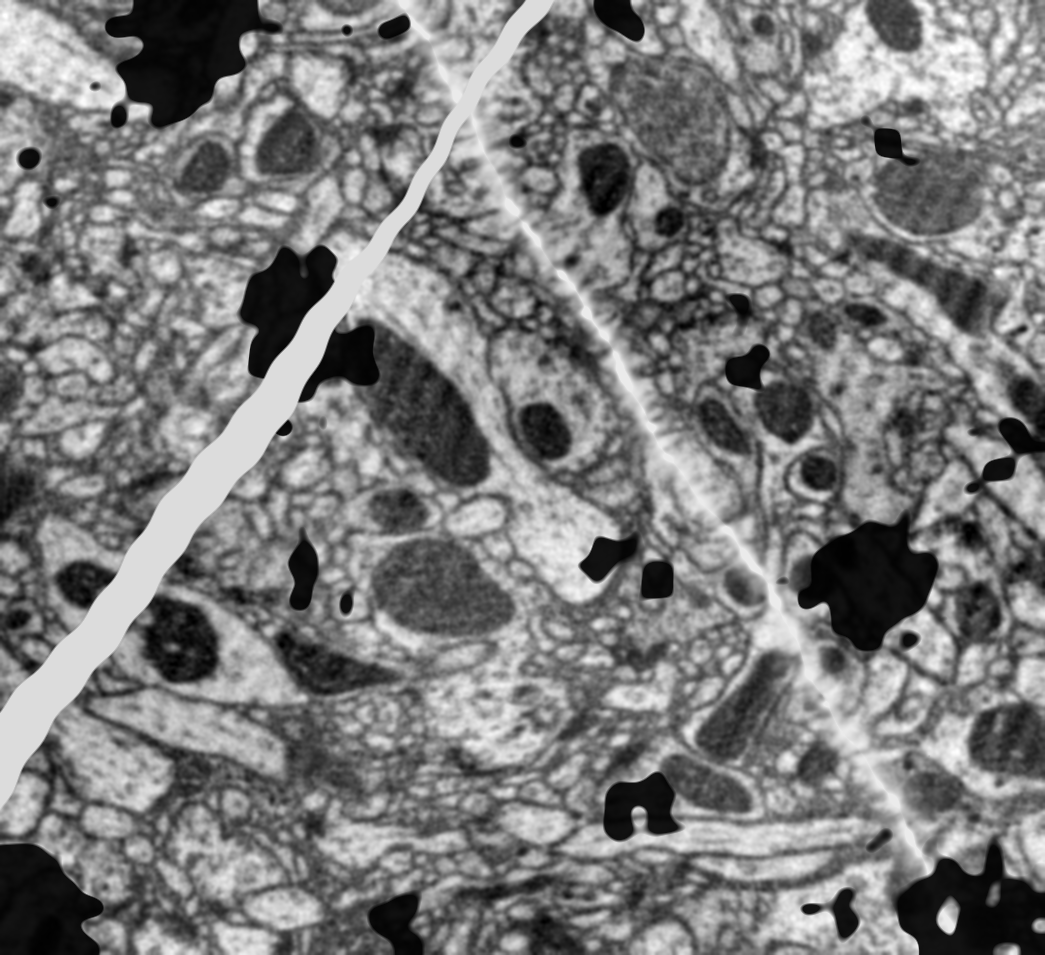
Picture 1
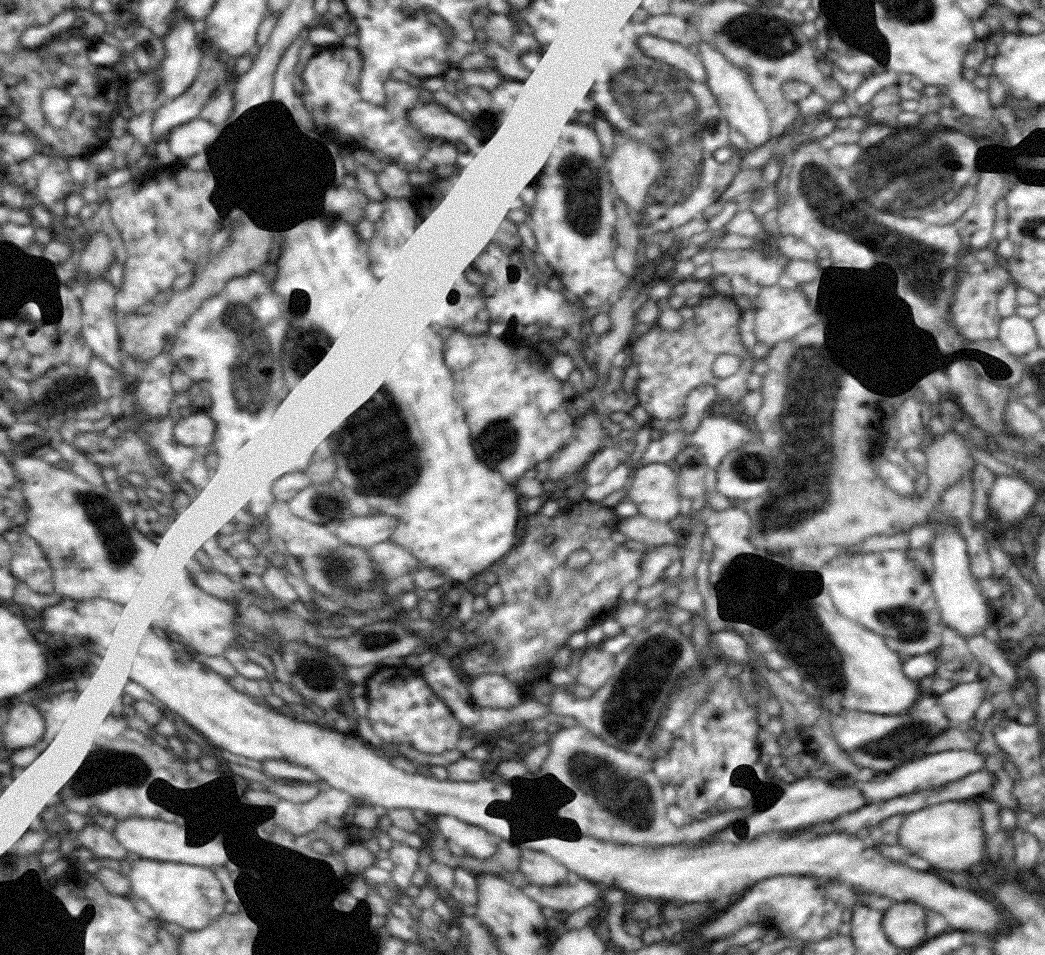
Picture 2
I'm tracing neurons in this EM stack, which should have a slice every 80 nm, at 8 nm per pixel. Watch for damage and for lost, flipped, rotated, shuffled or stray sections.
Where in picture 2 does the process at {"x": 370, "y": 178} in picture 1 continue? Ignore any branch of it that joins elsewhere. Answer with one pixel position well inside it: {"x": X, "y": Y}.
{"x": 283, "y": 94}

